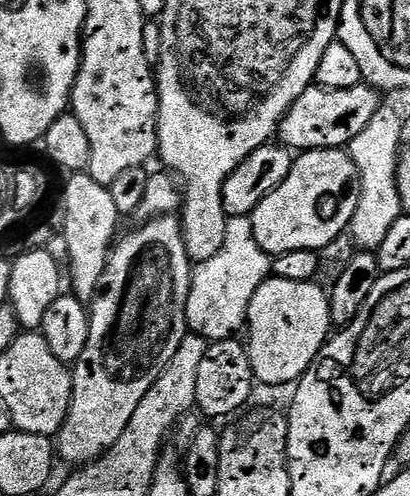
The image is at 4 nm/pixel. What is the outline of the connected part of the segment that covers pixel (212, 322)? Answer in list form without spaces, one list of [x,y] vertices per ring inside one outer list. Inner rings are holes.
[[[246,215],[228,218],[225,245],[209,257],[209,261],[194,264],[191,288],[187,298],[187,326],[201,338],[214,341],[230,339],[244,330],[253,293],[271,275],[272,256],[266,255],[253,237],[253,225]]]

